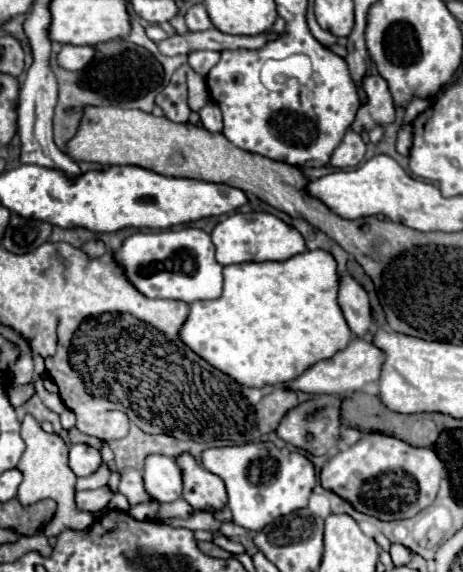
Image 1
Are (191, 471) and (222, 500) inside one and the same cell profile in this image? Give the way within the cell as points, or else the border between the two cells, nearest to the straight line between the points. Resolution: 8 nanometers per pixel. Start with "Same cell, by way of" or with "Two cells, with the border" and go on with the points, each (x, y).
Same cell, by way of (212, 479)

